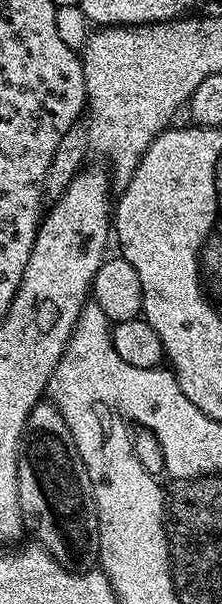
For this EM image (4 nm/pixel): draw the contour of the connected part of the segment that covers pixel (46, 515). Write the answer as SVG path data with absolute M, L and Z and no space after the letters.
M49 400L32 408L22 433L18 451L18 495L23 527L34 533L33 541L43 546L64 569L81 572L98 566L98 513L88 472L68 424L64 424L64 418Z

